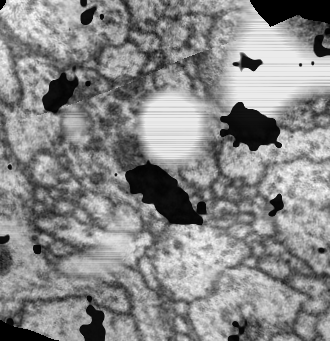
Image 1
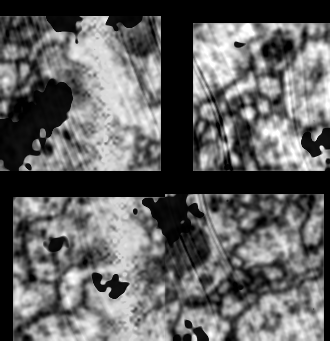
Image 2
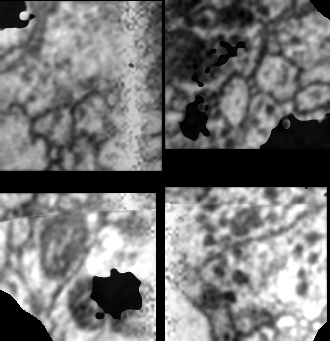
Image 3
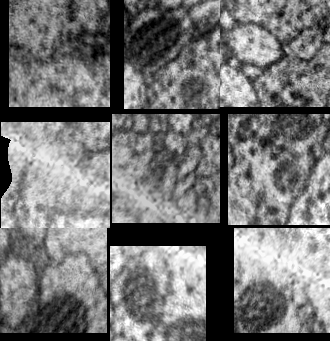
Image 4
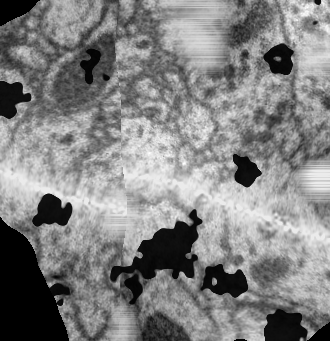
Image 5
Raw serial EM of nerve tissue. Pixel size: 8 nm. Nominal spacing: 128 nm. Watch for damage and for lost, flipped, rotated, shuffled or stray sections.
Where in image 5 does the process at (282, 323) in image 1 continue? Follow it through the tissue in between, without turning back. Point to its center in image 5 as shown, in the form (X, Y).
(140, 232)

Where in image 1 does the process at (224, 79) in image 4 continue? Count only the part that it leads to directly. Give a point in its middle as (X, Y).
(174, 81)

